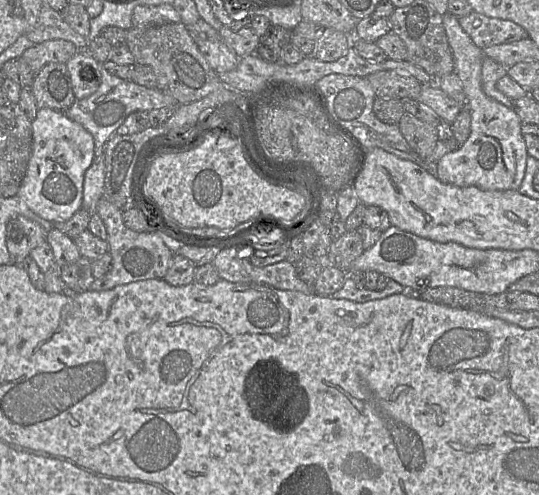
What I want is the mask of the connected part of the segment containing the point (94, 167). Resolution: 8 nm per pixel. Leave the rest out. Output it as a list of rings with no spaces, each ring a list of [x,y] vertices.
[[[95,147],[95,158],[84,175],[82,209],[96,213],[96,205],[104,193],[105,177],[103,149]]]

